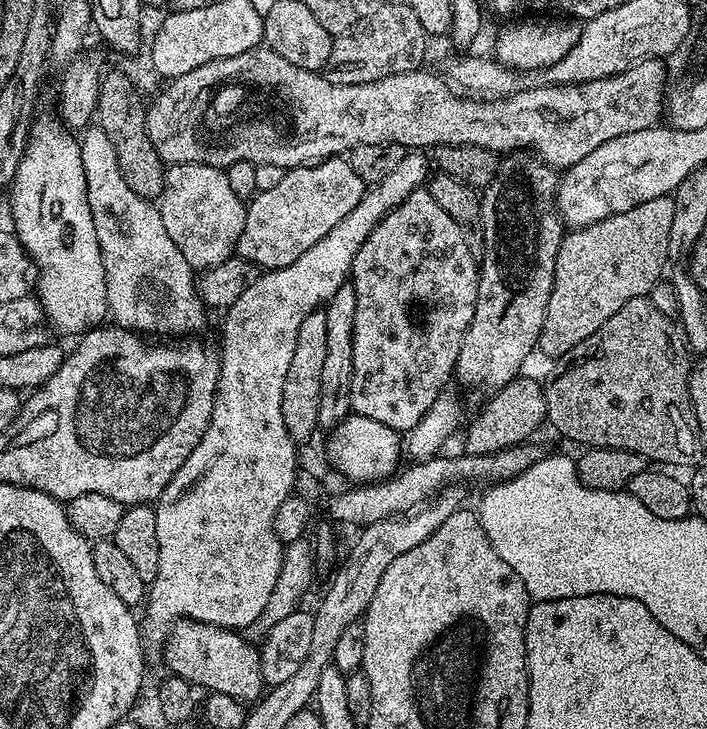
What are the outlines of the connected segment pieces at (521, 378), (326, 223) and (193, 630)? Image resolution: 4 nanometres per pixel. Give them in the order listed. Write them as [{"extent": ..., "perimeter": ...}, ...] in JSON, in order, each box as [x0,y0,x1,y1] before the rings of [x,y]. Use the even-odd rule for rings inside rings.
[{"extent":[463,374,548,456],"perimeter":[[[521,374],[506,386],[491,393],[488,405],[477,414],[464,436],[463,451],[470,456],[491,456],[503,448],[514,444],[523,444],[543,425],[548,418],[546,398],[541,381],[531,380],[527,374]]]},{"extent":[236,158,365,270],"perimeter":[[[344,158],[324,160],[318,166],[309,168],[289,168],[278,186],[253,195],[252,204],[250,200],[244,214],[244,233],[236,243],[236,252],[240,258],[256,264],[260,270],[290,266],[298,262],[298,258],[302,258],[302,254],[306,254],[306,250],[310,250],[314,242],[322,242],[322,238],[326,238],[326,234],[330,234],[330,230],[334,230],[334,226],[338,226],[338,222],[342,222],[342,218],[346,218],[350,210],[358,206],[365,191],[364,180],[354,174]]]},{"extent":[164,619,266,702],"perimeter":[[[183,619],[171,625],[171,632],[172,637],[164,644],[164,660],[168,663],[167,671],[171,675],[180,676],[197,689],[206,688],[209,693],[230,694],[230,698],[241,702],[260,700],[266,685],[260,669],[260,649],[255,643],[240,644],[235,631],[217,631],[215,627],[205,627],[197,620]],[[203,636],[204,649],[200,652],[200,639]],[[240,660],[244,660],[244,672],[240,672]]]}]

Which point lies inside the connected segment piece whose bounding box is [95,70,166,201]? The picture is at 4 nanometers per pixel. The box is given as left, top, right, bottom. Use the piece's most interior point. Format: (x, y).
(121, 115)

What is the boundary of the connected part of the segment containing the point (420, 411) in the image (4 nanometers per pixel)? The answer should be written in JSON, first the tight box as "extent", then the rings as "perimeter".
{"extent":[348,191,479,434],"perimeter":[[[428,191],[412,192],[410,198],[406,198],[393,212],[387,212],[377,222],[372,233],[366,238],[366,242],[362,242],[350,273],[350,282],[355,286],[358,298],[358,310],[354,314],[354,366],[352,367],[352,384],[348,388],[348,397],[352,403],[351,411],[355,415],[374,418],[374,422],[382,422],[382,426],[390,426],[401,434],[411,432],[414,426],[418,426],[418,422],[422,422],[422,418],[434,406],[441,392],[449,387],[448,379],[453,379],[456,359],[460,353],[464,335],[474,318],[479,281],[478,262],[470,254],[470,246],[466,246],[464,231],[460,229],[458,222],[454,222],[454,218],[450,218],[450,214],[446,214],[446,210],[442,210],[442,206],[438,206],[438,202],[434,202],[434,198]]]}

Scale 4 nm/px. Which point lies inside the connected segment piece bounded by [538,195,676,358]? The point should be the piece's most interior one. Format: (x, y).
(599, 268)

